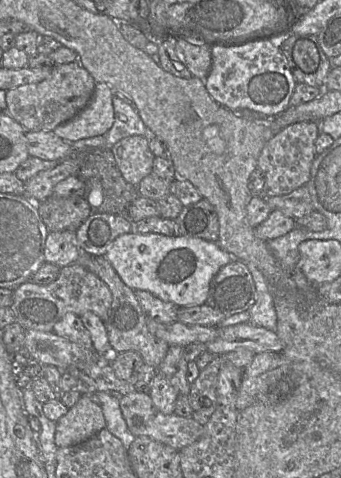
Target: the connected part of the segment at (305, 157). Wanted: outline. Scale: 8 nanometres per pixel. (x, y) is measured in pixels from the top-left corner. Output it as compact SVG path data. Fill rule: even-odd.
M317 121L297 122L275 132L262 149L257 162L265 177L263 195L266 198L289 194L307 184L316 157L315 141L319 134Z

